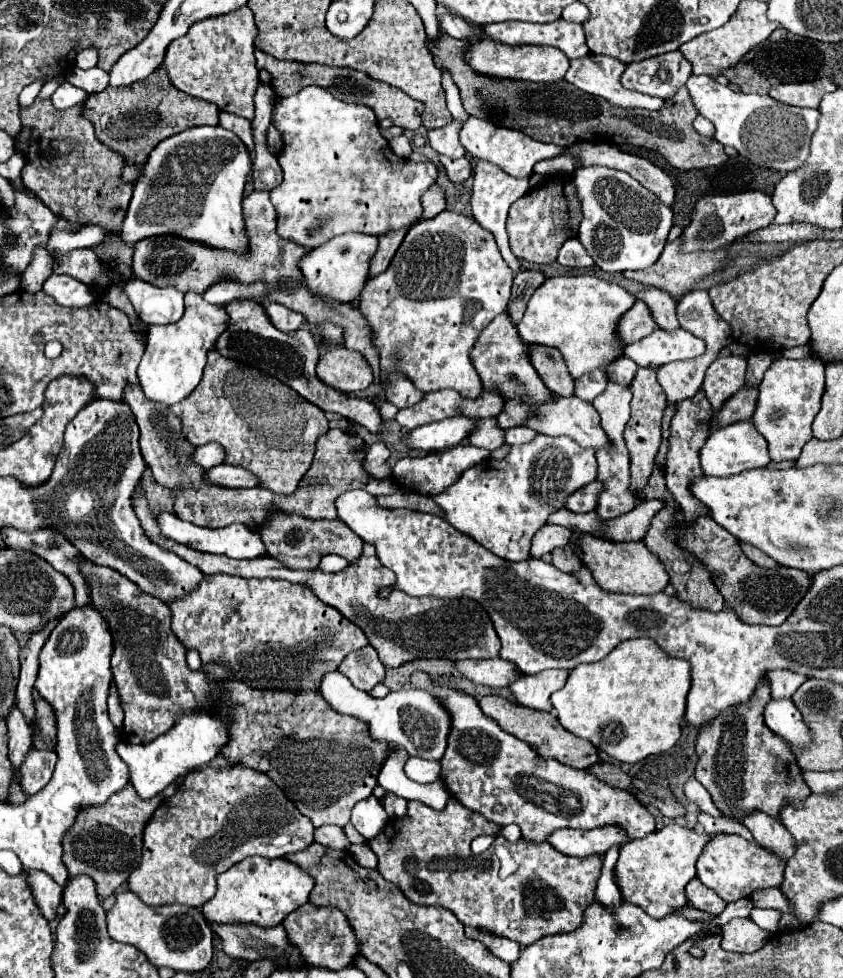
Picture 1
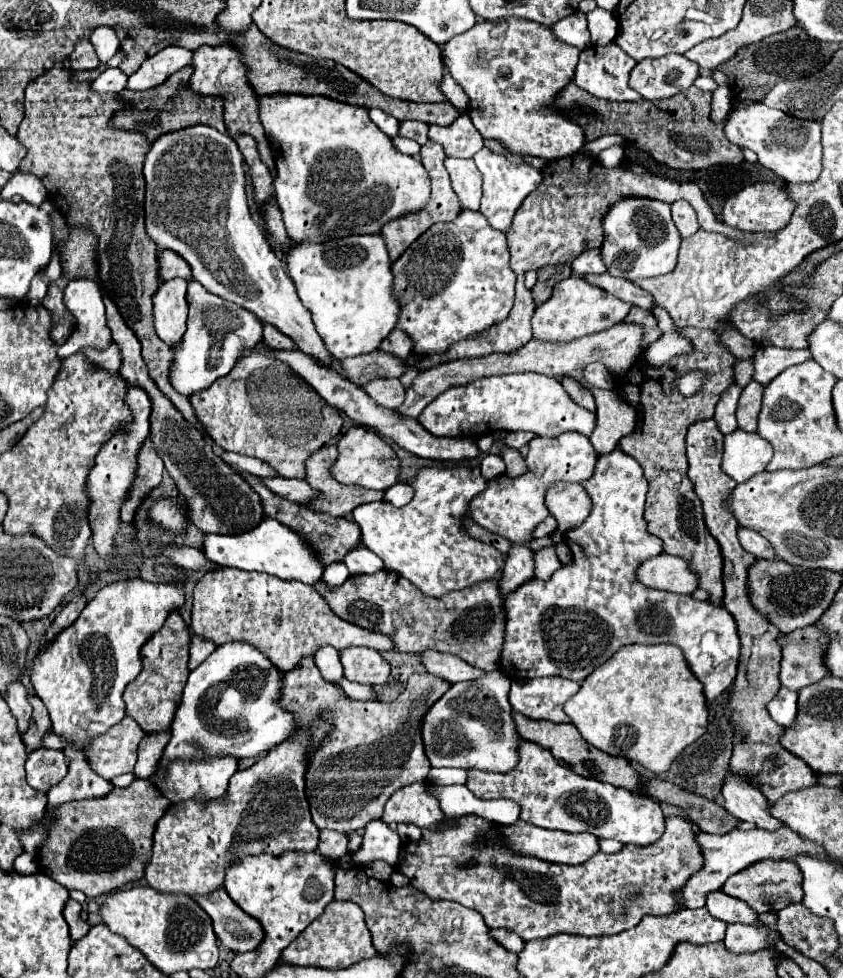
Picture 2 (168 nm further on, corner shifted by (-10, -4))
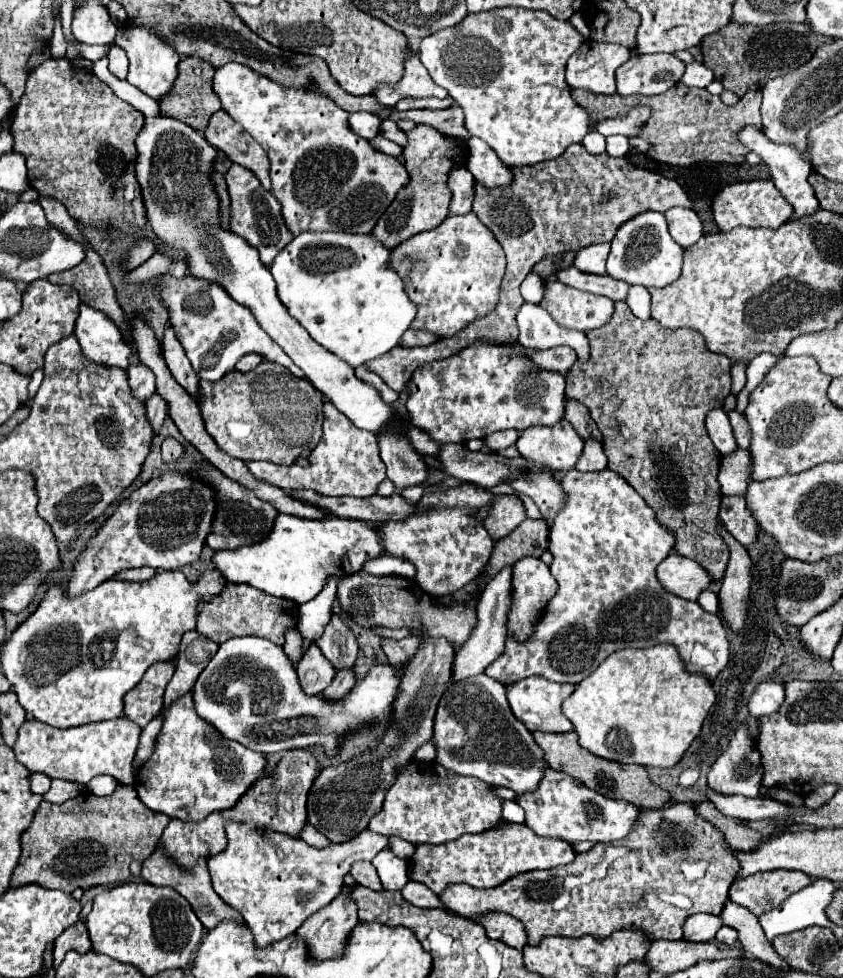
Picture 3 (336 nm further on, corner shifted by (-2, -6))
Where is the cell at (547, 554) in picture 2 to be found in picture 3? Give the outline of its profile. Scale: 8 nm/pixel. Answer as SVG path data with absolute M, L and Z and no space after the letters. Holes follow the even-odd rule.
M521 558L519 562L515 562L511 608L507 614L507 634L513 636L513 640L517 642L527 642L533 636L535 624L541 620L541 614L555 592L557 592L557 580L551 576L547 564L543 564L539 558Z

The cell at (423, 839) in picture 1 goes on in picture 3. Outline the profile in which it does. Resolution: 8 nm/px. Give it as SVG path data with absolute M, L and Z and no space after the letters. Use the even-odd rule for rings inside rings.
M691 802L673 804L665 810L641 810L637 826L633 826L629 838L619 844L621 846L607 844L598 863L593 863L591 856L601 852L603 844L593 846L587 854L577 854L573 864L519 874L491 890L451 884L439 898L447 908L469 918L493 910L515 916L525 924L529 944L533 946L547 936L581 938L589 934L601 940L617 930L641 930L651 942L659 938L681 940L685 918L691 914L721 914L729 898L731 882L735 882L737 870L741 870L737 854L727 846L725 838L721 838L721 832L695 814ZM695 826L701 826L701 834L691 832ZM673 848L685 848L689 853L684 859L673 859L669 854L667 864L667 858L661 858L661 850ZM684 860L704 863L705 874L700 879L686 879L681 871Z

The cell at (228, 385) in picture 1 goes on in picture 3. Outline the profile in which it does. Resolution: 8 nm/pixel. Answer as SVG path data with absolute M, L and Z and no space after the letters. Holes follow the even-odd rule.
M261 362L249 374L231 372L217 382L201 380L201 390L205 400L199 406L207 432L215 438L219 448L231 454L233 458L239 458L243 462L269 460L273 464L291 466L303 454L303 450L313 450L321 438L323 394L317 388L313 388L309 380L295 378L289 370L285 370L279 364Z

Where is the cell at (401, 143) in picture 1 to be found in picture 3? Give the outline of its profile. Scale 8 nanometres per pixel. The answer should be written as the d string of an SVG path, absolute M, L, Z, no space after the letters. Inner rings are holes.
M377 134L375 138L371 138L369 144L371 144L375 150L379 150L379 152L383 152L383 154L389 154L389 156L401 156L401 152L403 152L403 148L401 148L399 144L383 138L381 134Z

